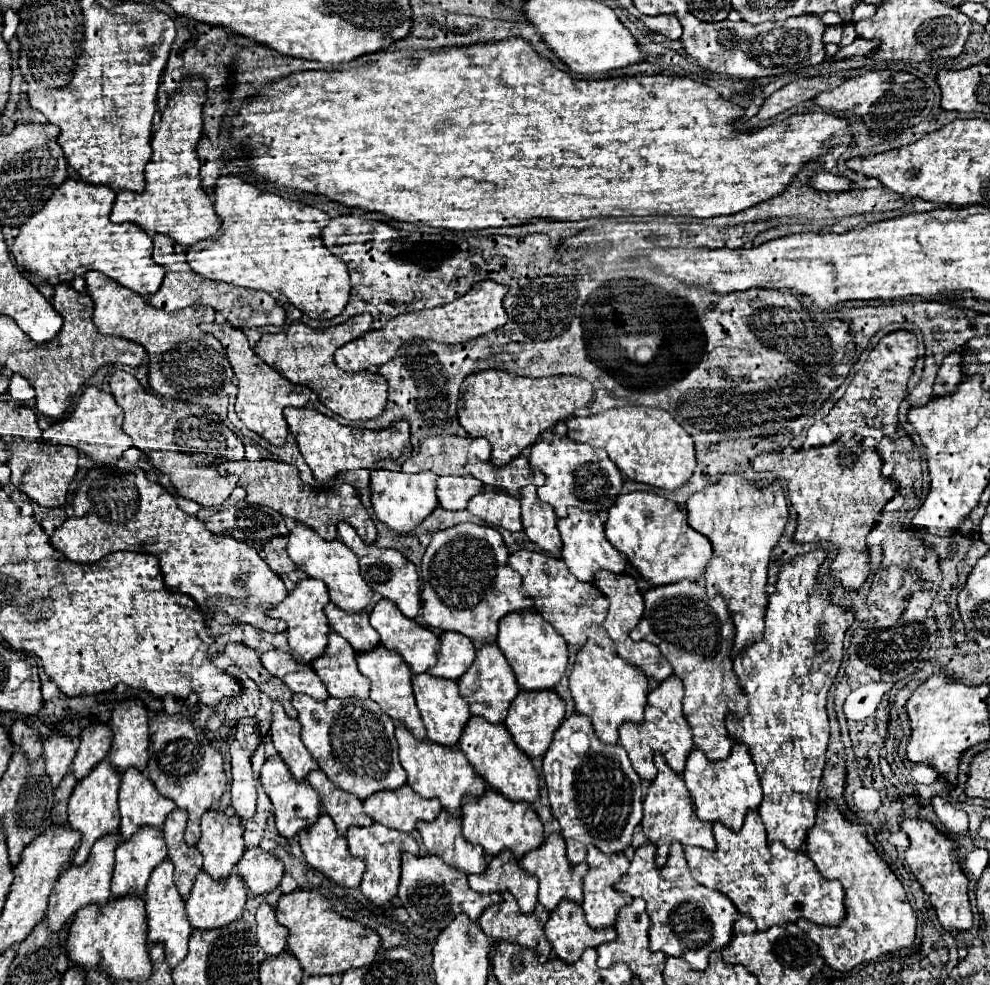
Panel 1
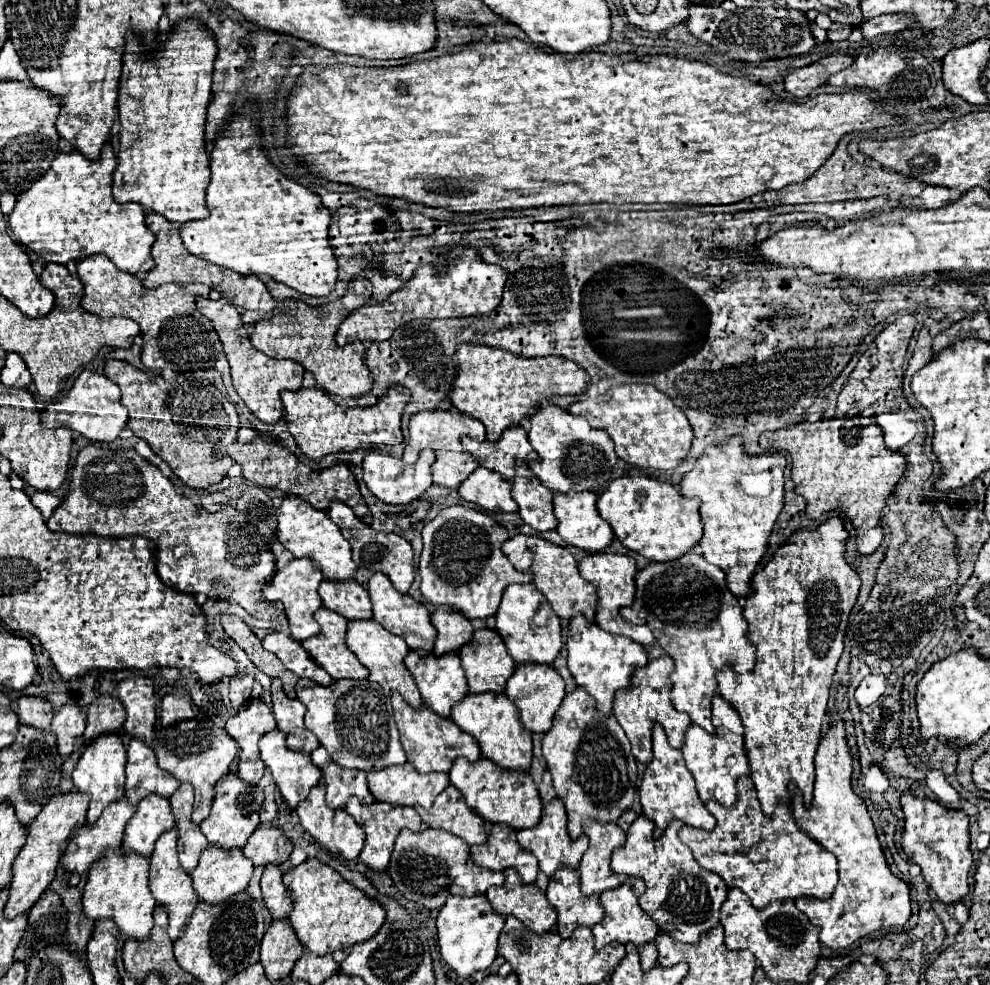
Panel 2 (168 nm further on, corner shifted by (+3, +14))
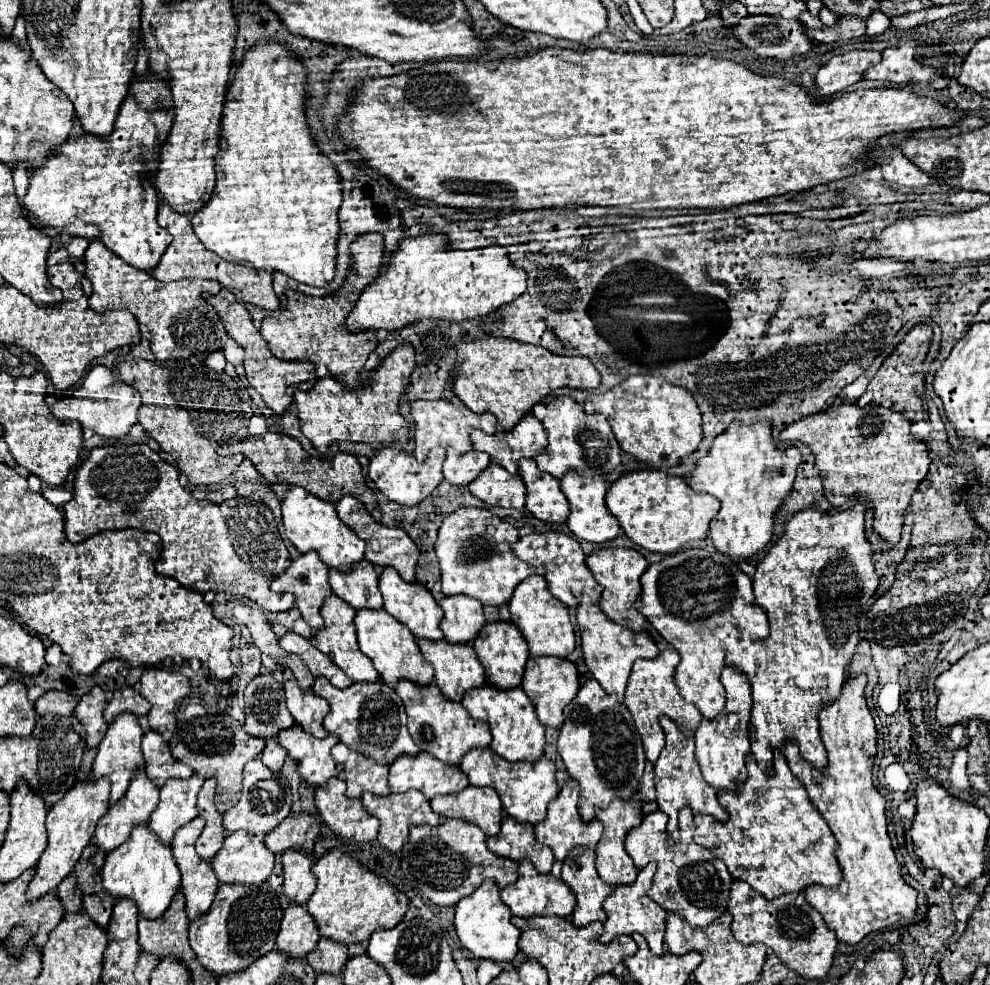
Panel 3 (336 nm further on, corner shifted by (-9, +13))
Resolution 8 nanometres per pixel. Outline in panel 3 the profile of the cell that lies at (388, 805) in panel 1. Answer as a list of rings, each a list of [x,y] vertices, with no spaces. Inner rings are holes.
[[[416,754],[402,756],[390,766],[388,776],[392,792],[408,792],[420,790],[428,800],[438,794],[456,794],[470,786],[468,776],[460,770],[460,766],[448,766],[432,754]]]

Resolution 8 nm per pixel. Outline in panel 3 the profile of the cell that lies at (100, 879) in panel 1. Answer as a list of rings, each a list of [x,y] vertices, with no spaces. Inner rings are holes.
[[[138,772],[130,782],[128,792],[108,808],[104,818],[100,818],[92,842],[106,852],[126,842],[134,826],[148,822],[158,804],[158,794],[158,786],[152,786],[148,782],[148,776],[144,772]]]

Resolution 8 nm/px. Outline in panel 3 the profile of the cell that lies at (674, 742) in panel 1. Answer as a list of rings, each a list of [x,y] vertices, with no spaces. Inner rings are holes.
[[[664,650],[652,660],[636,660],[632,674],[630,674],[630,680],[628,680],[624,704],[628,706],[628,710],[634,718],[636,730],[638,730],[642,744],[644,744],[646,758],[650,762],[656,762],[660,750],[664,748],[664,732],[662,732],[660,722],[658,722],[660,716],[668,716],[674,722],[678,722],[686,734],[694,732],[702,720],[702,714],[696,710],[696,706],[686,702],[674,684],[674,668],[678,666],[678,662],[680,662],[680,656],[676,654],[676,650]]]

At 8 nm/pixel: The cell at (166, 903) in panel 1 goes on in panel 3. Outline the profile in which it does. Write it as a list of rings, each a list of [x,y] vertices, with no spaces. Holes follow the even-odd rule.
[[[194,818],[192,822],[188,822],[180,830],[176,830],[174,840],[172,840],[172,852],[174,852],[174,858],[176,858],[180,874],[182,874],[182,890],[186,896],[186,914],[190,920],[196,920],[204,912],[208,912],[208,908],[212,906],[212,900],[216,896],[218,884],[220,884],[218,878],[214,876],[212,864],[202,860],[194,850],[194,844],[196,844],[198,836],[202,834],[202,830],[204,830],[204,818]]]

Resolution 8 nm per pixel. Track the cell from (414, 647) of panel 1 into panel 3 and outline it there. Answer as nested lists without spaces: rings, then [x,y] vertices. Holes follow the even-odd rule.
[[[384,568],[380,574],[380,592],[384,598],[384,610],[390,612],[396,620],[406,624],[416,638],[428,638],[428,640],[442,640],[440,620],[442,620],[442,608],[436,604],[434,596],[426,586],[420,582],[404,582],[400,574],[392,568]]]

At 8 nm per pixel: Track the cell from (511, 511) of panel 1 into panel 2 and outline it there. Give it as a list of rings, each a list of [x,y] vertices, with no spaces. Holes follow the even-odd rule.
[[[478,467],[458,491],[466,501],[476,503],[484,511],[516,511],[512,483],[486,467]]]

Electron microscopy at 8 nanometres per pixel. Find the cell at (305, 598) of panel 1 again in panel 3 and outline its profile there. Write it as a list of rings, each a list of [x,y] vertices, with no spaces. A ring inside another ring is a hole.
[[[308,552],[296,558],[292,566],[272,582],[270,588],[274,592],[294,594],[296,608],[302,612],[302,618],[314,630],[322,628],[320,608],[332,594],[332,588],[328,584],[328,566],[324,566],[316,552]]]

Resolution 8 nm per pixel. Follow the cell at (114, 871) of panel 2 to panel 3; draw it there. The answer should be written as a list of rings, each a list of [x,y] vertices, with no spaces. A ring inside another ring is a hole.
[[[146,824],[136,826],[122,846],[108,852],[102,866],[102,884],[114,898],[132,898],[144,918],[160,918],[180,886],[180,872],[172,856],[172,846],[160,842]]]

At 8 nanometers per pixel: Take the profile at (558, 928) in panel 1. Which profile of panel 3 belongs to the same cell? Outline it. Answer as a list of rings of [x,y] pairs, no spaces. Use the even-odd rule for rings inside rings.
[[[572,850],[568,852],[568,858],[564,858],[562,880],[576,894],[576,908],[572,912],[572,922],[576,926],[586,926],[594,920],[604,922],[606,918],[602,902],[612,894],[612,888],[606,882],[600,882],[594,860],[594,850]]]

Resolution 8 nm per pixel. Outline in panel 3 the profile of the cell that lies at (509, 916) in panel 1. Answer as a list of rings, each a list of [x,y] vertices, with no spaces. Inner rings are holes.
[[[522,860],[520,862],[520,870],[518,870],[518,880],[506,888],[502,888],[502,900],[504,904],[510,906],[514,916],[522,916],[522,918],[530,918],[530,916],[570,916],[576,904],[576,896],[572,894],[572,890],[564,884],[562,878],[554,878],[552,874],[540,874],[530,860]]]

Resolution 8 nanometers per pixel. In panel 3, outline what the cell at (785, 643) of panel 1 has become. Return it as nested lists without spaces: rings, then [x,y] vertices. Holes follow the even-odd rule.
[[[854,504],[852,508],[834,514],[808,506],[784,522],[784,534],[756,564],[756,574],[752,578],[754,598],[756,604],[768,612],[770,636],[764,642],[756,642],[756,652],[748,656],[748,660],[742,660],[738,668],[748,676],[752,686],[754,704],[750,716],[750,742],[760,768],[772,764],[770,748],[782,750],[788,740],[798,742],[802,758],[812,762],[814,768],[826,768],[826,748],[820,738],[818,712],[842,690],[848,664],[858,646],[858,612],[878,588],[872,548],[864,536],[864,514],[864,504]]]

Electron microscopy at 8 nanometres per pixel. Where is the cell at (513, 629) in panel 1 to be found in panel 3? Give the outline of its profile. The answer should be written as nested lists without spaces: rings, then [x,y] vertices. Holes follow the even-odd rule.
[[[534,574],[534,576],[528,576],[524,582],[520,582],[510,598],[508,608],[510,608],[510,620],[520,628],[522,636],[528,642],[530,656],[568,658],[568,654],[574,650],[576,636],[574,636],[568,608],[550,594],[544,576]]]

